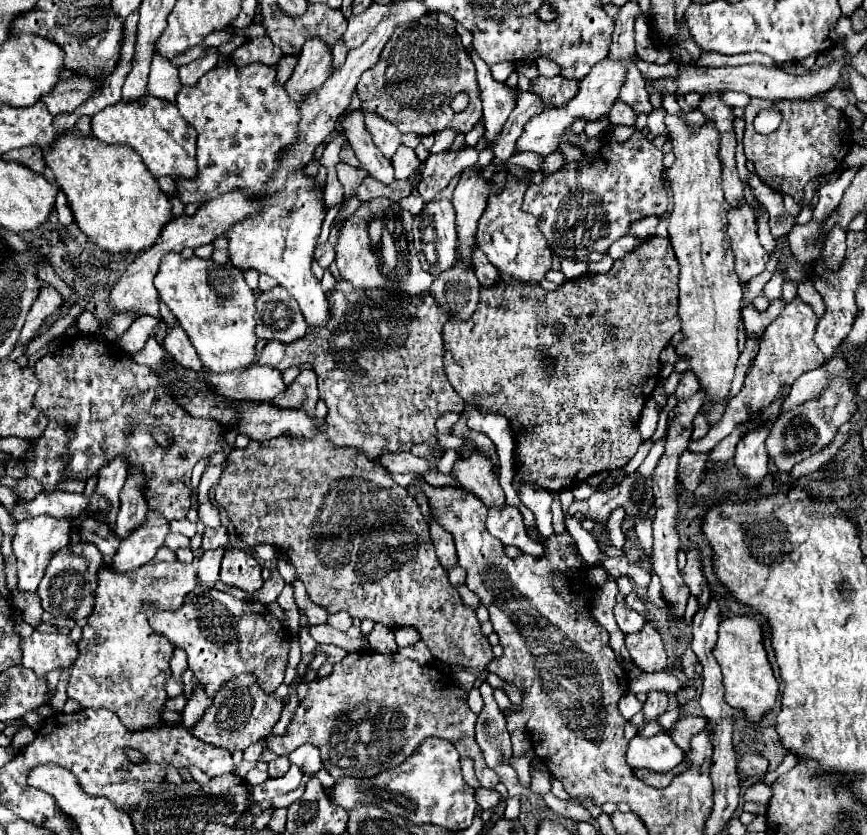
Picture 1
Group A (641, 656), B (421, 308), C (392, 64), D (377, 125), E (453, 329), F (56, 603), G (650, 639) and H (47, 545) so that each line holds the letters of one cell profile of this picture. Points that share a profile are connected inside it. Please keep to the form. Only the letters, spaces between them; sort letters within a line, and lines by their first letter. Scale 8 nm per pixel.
A G
B
C
D
E
F
H

